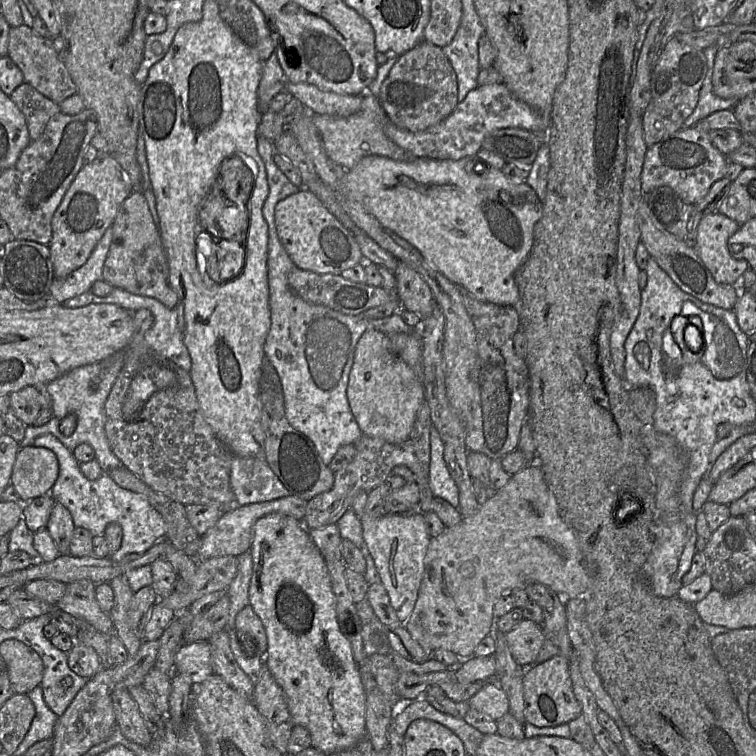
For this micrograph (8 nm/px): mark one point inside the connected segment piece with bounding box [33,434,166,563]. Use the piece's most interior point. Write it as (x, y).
(94, 504)

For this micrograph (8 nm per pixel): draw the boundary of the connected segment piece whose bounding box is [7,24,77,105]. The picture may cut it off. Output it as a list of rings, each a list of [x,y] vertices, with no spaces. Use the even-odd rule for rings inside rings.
[[[23,24],[10,28],[7,55],[21,70],[24,81],[58,105],[66,98],[77,93],[76,84],[63,60],[53,47],[52,37],[38,35],[32,26]]]

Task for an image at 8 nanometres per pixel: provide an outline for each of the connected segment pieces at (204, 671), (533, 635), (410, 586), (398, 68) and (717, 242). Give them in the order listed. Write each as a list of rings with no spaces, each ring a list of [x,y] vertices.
[[[208,641],[182,644],[175,656],[175,671],[193,686],[199,686],[214,674]]]
[[[522,619],[505,639],[514,660],[523,668],[533,665],[544,643],[543,625]]]
[[[368,492],[360,493],[352,504],[352,508],[359,517],[363,539],[368,553],[381,578],[381,584],[386,590],[392,607],[399,621],[404,624],[412,613],[424,573],[424,559],[430,543],[424,513],[412,511],[411,513],[386,514],[372,518],[365,514]]]
[[[422,40],[397,57],[376,97],[394,125],[411,132],[423,131],[445,119],[456,107],[456,73],[441,47]]]
[[[718,211],[703,215],[697,230],[694,249],[720,284],[737,285],[750,267],[744,259],[735,259],[728,250],[728,239],[740,224]]]

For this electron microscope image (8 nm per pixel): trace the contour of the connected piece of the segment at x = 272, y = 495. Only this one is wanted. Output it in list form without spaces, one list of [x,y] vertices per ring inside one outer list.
[[[233,456],[230,487],[240,506],[291,495],[262,457]]]

